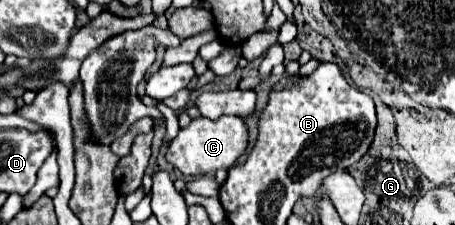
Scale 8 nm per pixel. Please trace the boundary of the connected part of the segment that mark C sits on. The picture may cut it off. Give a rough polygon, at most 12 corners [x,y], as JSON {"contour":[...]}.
{"contour":[[197,117],[167,149],[185,177],[229,169],[247,147],[241,117]]}

